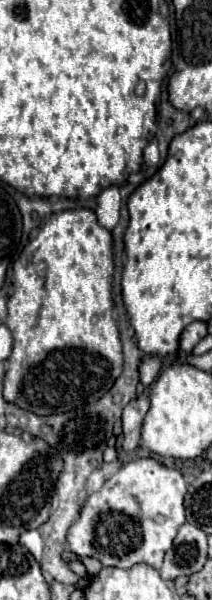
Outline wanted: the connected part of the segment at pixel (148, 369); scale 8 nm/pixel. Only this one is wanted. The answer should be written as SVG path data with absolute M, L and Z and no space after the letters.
M148 356L148 358L144 358L140 362L140 368L138 368L140 382L146 389L156 380L156 376L162 370L162 366L164 366L164 358L158 358L158 356Z

